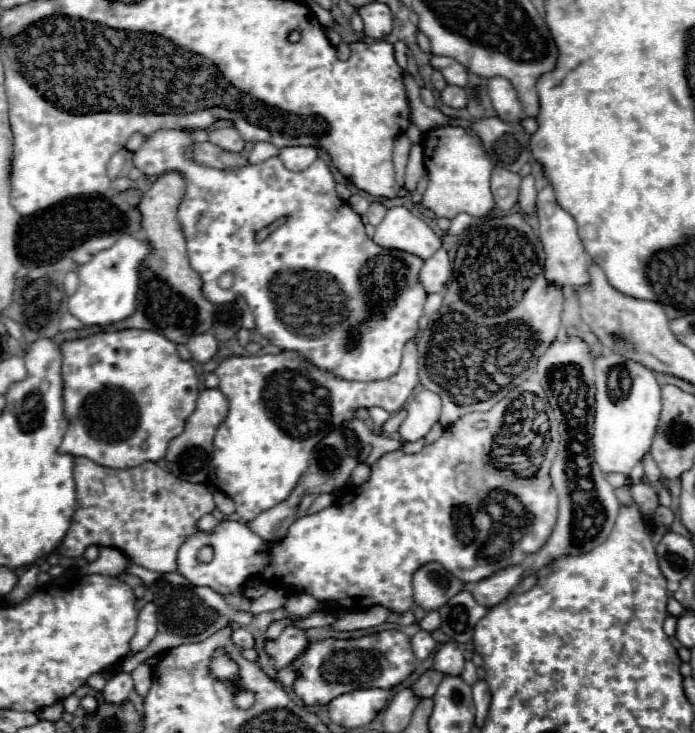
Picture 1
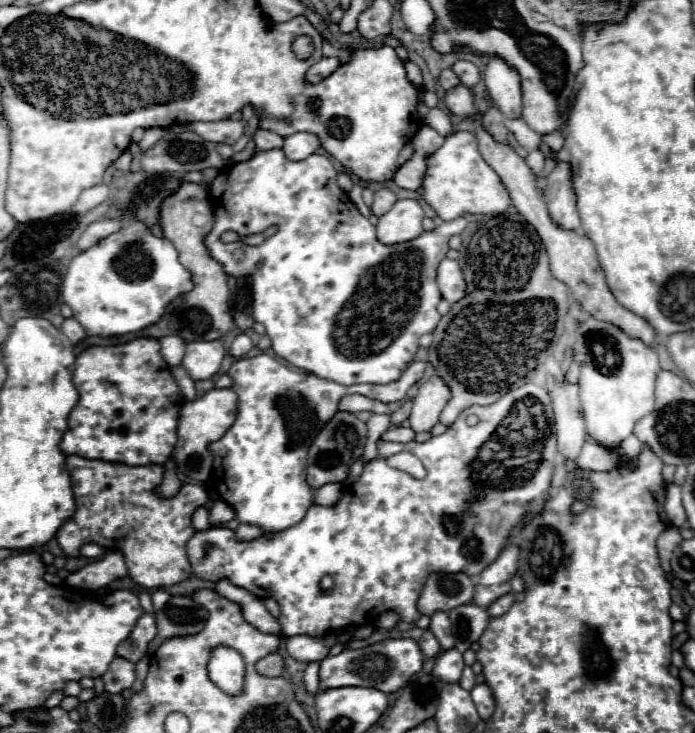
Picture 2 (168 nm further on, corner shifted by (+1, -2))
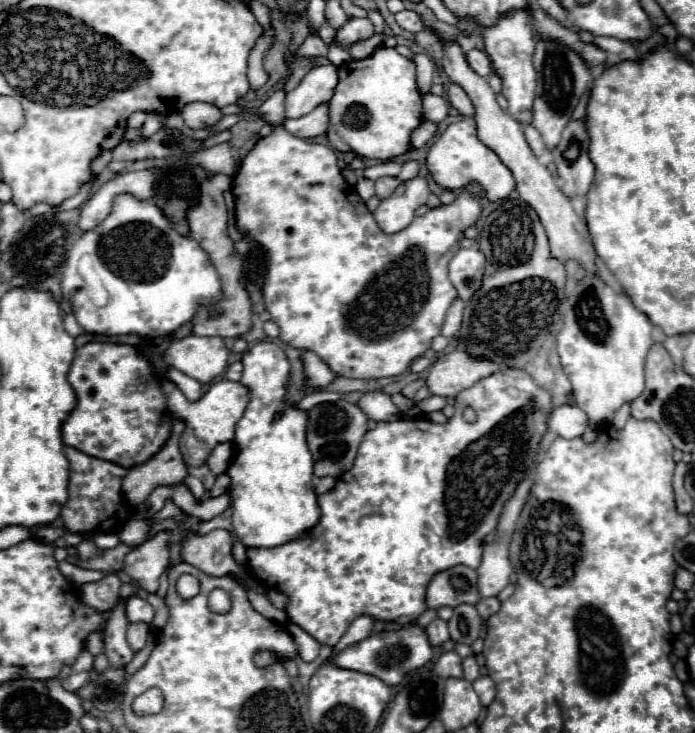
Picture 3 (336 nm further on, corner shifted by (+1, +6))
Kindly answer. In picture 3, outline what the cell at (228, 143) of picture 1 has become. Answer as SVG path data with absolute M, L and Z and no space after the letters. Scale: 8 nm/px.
M195 101L195 103L187 103L183 109L181 109L181 115L185 119L185 123L193 129L205 129L207 125L215 125L223 115L221 111L211 105L211 103L201 103L201 101Z

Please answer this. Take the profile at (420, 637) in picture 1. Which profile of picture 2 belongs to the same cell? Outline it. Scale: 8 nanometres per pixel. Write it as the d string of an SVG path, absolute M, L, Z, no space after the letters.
M423 631L421 639L419 639L419 647L421 647L421 651L423 651L425 657L435 657L441 651L441 647L439 647L439 643L433 637L431 631Z

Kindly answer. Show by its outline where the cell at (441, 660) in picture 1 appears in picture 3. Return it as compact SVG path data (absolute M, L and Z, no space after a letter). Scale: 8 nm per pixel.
M451 651L451 653L443 653L439 657L439 661L435 663L435 673L443 679L449 679L449 677L463 677L463 667L461 667L463 659Z

